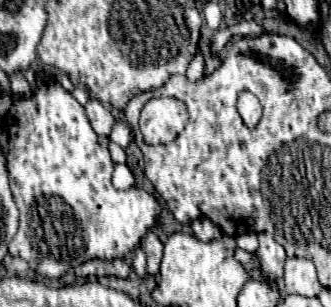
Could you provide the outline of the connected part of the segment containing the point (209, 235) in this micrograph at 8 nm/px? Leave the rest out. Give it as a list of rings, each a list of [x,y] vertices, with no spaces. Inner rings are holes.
[[[207,217],[195,219],[195,221],[191,223],[191,229],[193,229],[195,237],[201,239],[201,241],[211,241],[211,239],[215,239],[215,237],[221,235],[221,229],[219,229],[217,225],[213,225]]]

